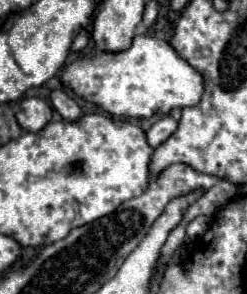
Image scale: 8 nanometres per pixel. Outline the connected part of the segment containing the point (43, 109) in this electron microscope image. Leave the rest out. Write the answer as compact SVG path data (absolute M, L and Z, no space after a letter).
M29 97L19 103L17 121L25 131L31 131L31 133L41 131L51 121L51 117L53 117L51 105L39 97Z

